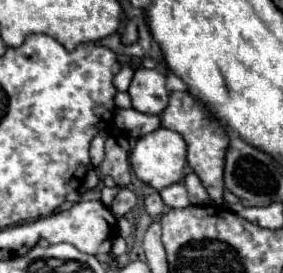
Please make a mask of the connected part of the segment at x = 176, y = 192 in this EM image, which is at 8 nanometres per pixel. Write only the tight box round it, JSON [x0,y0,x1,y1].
[160,182,190,208]

